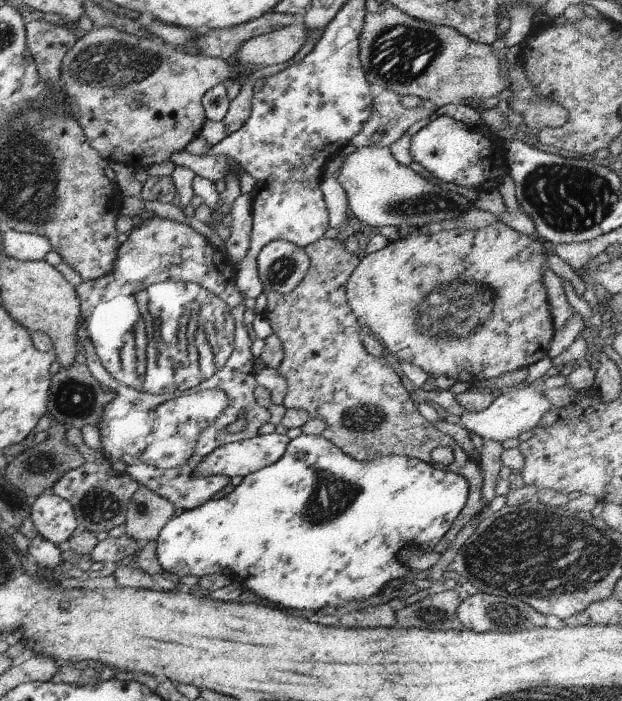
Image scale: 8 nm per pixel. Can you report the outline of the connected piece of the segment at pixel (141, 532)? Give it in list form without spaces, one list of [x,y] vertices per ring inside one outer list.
[[[140,485],[127,507],[126,534],[142,545],[156,541],[160,530],[174,517],[174,511],[166,498]]]

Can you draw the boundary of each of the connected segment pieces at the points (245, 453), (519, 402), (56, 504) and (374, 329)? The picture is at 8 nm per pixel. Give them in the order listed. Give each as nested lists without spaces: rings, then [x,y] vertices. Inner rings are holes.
[[[274,432],[267,436],[256,436],[240,442],[220,446],[220,448],[216,448],[214,452],[210,452],[210,454],[199,463],[194,470],[192,478],[198,479],[214,474],[217,474],[218,476],[228,476],[230,479],[234,478],[234,476],[246,477],[247,475],[260,471],[280,460],[284,455],[289,442],[290,438],[288,438],[288,436]]]
[[[523,383],[520,386],[507,389],[502,396],[498,396],[486,410],[482,412],[465,412],[460,416],[459,424],[469,432],[485,440],[505,442],[510,438],[518,439],[522,432],[533,430],[548,410],[552,402],[545,398],[544,392],[536,388],[533,383]]]
[[[53,492],[32,499],[31,506],[30,517],[38,534],[56,546],[68,541],[78,529],[72,504]]]
[[[500,221],[496,222],[496,224],[490,224],[488,228],[482,228],[482,230],[460,230],[460,228],[456,228],[452,231],[441,231],[438,234],[414,231],[404,238],[400,237],[396,242],[389,243],[388,246],[378,250],[378,252],[368,255],[362,254],[360,264],[354,268],[354,272],[352,272],[352,276],[348,278],[346,284],[347,304],[354,312],[354,315],[358,319],[360,318],[360,322],[363,322],[362,325],[366,327],[367,331],[379,338],[386,350],[386,355],[392,362],[396,362],[395,365],[399,362],[411,363],[422,368],[433,379],[444,375],[456,382],[474,383],[489,380],[490,378],[498,378],[502,374],[506,374],[506,372],[536,364],[545,356],[550,355],[549,349],[552,338],[554,338],[555,328],[554,322],[552,322],[552,314],[550,314],[546,288],[544,282],[542,282],[542,270],[548,267],[544,250],[546,248],[544,248],[544,240],[541,237],[530,238],[530,236],[524,236],[524,234],[516,232],[514,228],[510,228],[510,226],[506,226]],[[448,282],[452,282],[448,288],[444,288],[442,292],[434,292],[442,284],[448,284]]]

